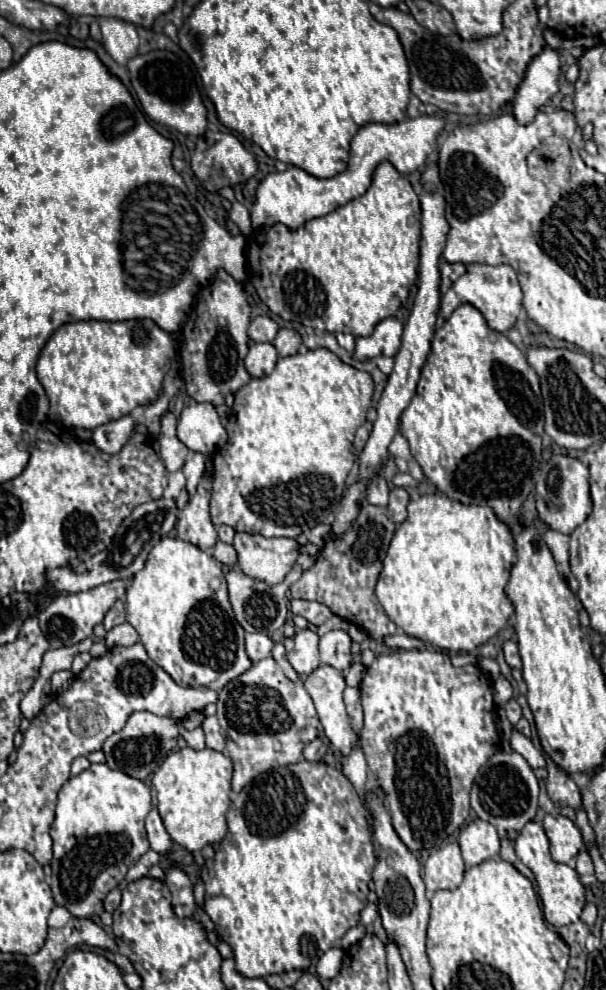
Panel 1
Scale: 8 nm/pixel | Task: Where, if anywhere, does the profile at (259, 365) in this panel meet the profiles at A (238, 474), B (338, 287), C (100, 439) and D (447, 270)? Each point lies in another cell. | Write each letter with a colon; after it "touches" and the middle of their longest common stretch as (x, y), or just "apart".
A: touches (268, 373)
B: apart
C: apart
D: apart

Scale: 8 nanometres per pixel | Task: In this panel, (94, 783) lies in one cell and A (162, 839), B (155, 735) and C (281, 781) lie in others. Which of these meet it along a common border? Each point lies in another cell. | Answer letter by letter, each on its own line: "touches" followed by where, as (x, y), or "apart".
A: touches (145, 828)
B: touches (123, 772)
C: apart

